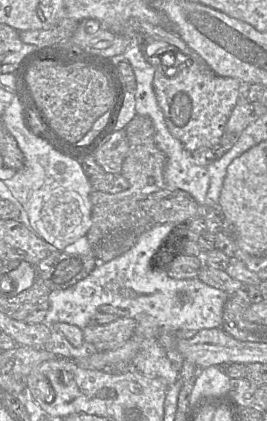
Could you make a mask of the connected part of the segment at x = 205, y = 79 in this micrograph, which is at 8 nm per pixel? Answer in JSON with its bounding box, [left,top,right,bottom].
[153,50,242,152]

